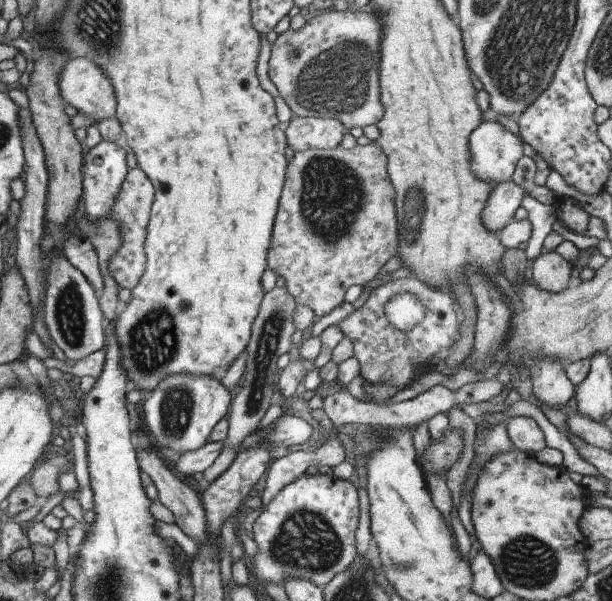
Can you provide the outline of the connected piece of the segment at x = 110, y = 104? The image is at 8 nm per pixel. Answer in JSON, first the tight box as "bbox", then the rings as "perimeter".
{"bbox":[56,59,115,126],"perimeter":[[[88,59],[68,60],[63,67],[60,67],[56,80],[60,98],[65,104],[76,108],[78,114],[93,118],[95,120],[94,126],[102,119],[111,119],[115,116],[115,98],[112,85],[106,75]]]}

